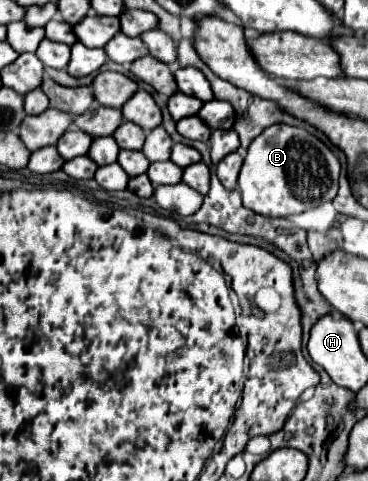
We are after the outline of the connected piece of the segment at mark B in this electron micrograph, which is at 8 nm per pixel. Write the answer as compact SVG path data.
M271 125L249 145L249 153L239 173L243 205L263 217L287 217L303 213L337 195L339 159L313 133L291 127Z

